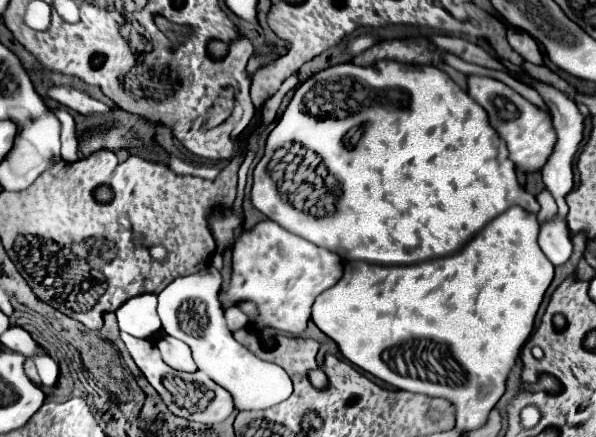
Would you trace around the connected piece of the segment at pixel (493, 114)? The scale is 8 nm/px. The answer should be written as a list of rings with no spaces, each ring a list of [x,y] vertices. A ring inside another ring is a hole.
[[[468,76],[468,94],[486,110],[492,128],[506,142],[514,168],[522,174],[540,172],[556,146],[556,130],[552,126],[550,114],[544,112],[540,106],[522,98],[518,92],[514,92],[506,84],[492,78]]]

